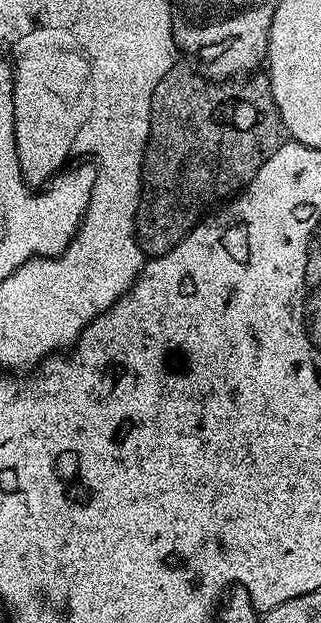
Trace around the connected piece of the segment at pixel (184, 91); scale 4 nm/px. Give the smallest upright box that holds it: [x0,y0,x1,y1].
[137,63,283,258]

